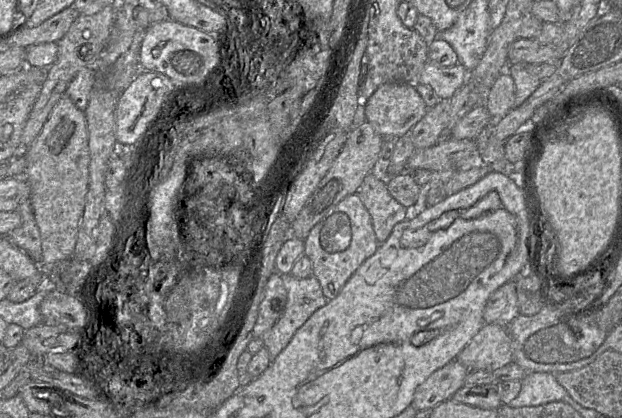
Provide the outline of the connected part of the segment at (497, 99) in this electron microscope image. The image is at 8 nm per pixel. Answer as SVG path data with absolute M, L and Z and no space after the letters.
M508 71L503 72L494 82L485 97L485 106L492 121L499 120L513 109L515 83Z

